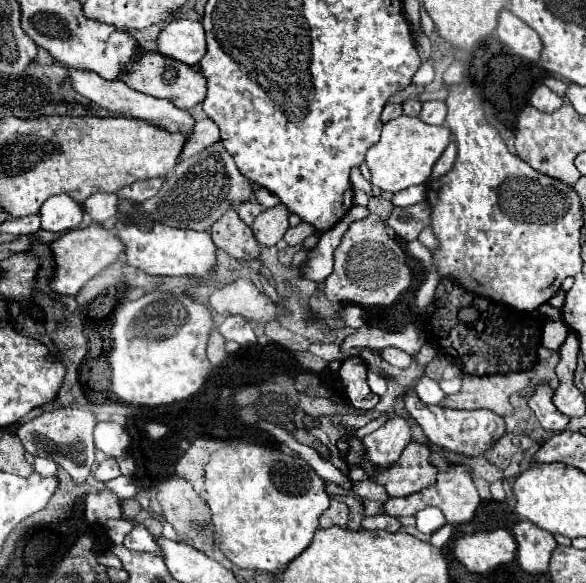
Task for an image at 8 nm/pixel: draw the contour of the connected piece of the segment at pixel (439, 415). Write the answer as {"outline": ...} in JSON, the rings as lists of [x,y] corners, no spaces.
{"outline":[[[406,395],[404,397],[404,405],[406,411],[416,419],[416,423],[422,427],[424,435],[428,437],[428,441],[432,445],[438,445],[440,449],[452,451],[452,453],[460,453],[466,457],[476,457],[486,453],[504,433],[506,433],[506,425],[504,425],[504,417],[494,415],[488,409],[478,409],[478,411],[454,411],[454,409],[446,409],[446,407],[438,407],[438,405],[424,405],[418,395]]]}

